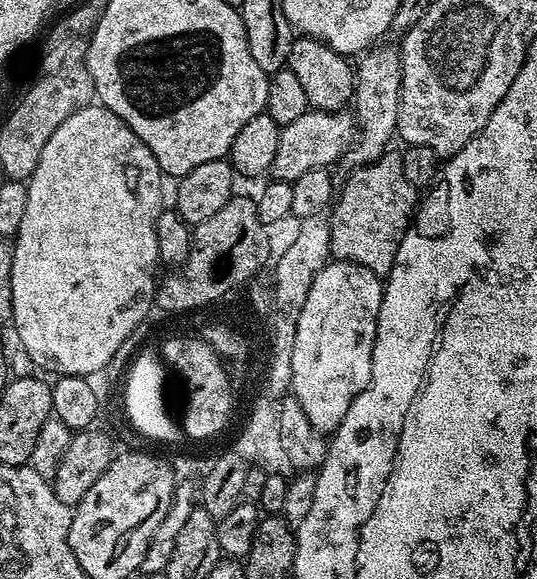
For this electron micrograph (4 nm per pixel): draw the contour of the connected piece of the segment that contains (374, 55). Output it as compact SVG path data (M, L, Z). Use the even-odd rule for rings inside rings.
M378 44L360 56L354 76L353 114L356 119L357 136L348 151L337 163L341 174L369 165L384 154L397 132L399 103L401 102L402 63L400 50L393 44Z

